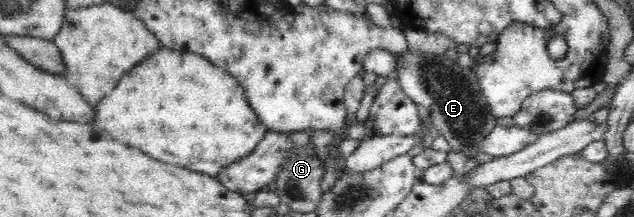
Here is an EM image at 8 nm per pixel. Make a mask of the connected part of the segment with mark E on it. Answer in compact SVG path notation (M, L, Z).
M407 47L404 51L393 53L393 71L396 71L397 83L404 93L418 105L428 108L432 122L452 145L449 163L456 168L455 176L473 170L478 164L472 161L472 157L476 155L476 142L497 127L497 118L492 115L481 96L475 69L466 69L457 61L452 63L452 54L445 51L436 55L432 51L415 51Z

